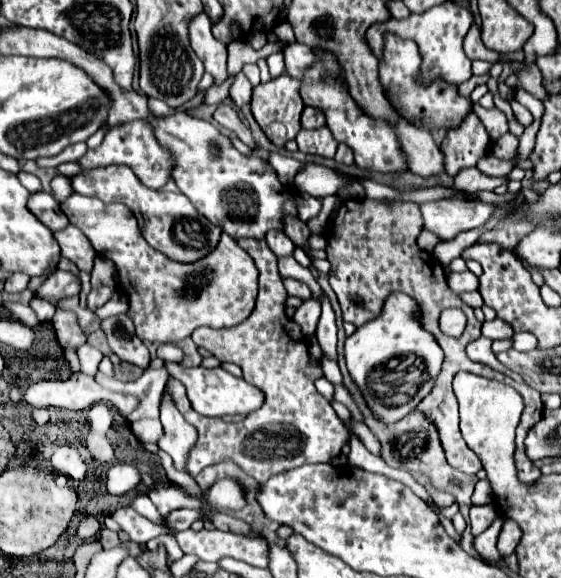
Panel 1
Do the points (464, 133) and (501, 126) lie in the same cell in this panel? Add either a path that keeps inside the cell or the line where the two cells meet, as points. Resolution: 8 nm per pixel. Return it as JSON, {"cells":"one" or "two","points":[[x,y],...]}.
{"cells":"two","points":[[472,111],[477,114],[483,126],[487,129],[492,141]]}

